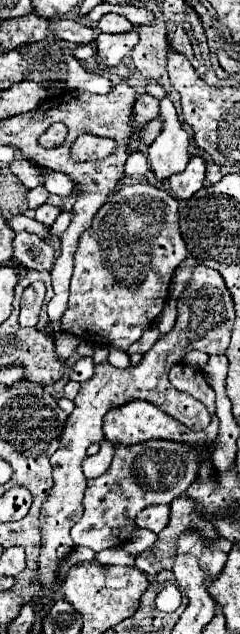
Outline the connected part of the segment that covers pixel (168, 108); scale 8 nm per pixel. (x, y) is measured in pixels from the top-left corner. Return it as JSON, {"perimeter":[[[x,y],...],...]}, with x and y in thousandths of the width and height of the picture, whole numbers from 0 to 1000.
{"perimeter":[[[704,155],[671,158],[663,183],[688,189],[688,199],[663,218],[621,230],[613,243],[621,243],[621,259],[646,281],[704,284],[721,274],[763,271],[788,256],[788,243],[779,243],[788,215],[754,202],[729,167]]]}

